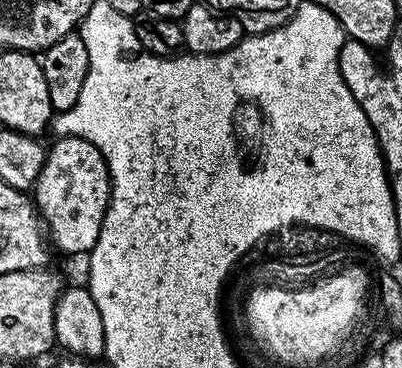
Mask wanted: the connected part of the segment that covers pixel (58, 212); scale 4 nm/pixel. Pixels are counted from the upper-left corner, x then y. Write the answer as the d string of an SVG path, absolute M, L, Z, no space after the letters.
M60 137L47 150L44 166L34 186L34 204L46 230L46 237L53 246L64 253L91 253L94 243L98 243L98 231L102 231L102 219L108 210L108 200L112 194L112 180L104 162L104 156L81 137Z

